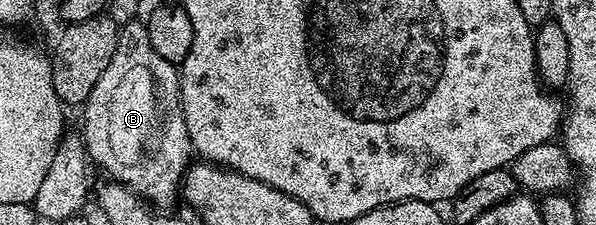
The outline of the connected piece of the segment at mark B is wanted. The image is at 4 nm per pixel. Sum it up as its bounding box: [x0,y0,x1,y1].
[82,18,194,209]

